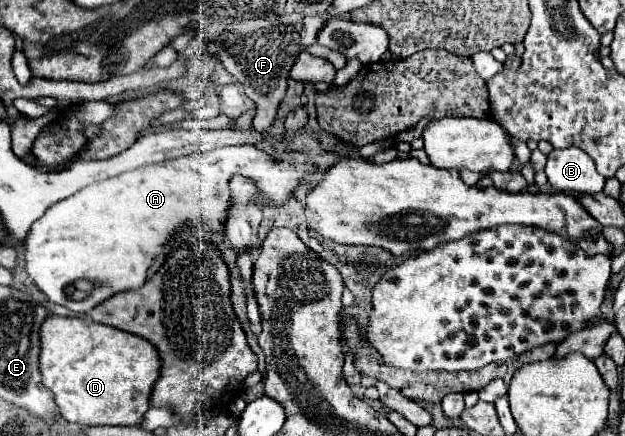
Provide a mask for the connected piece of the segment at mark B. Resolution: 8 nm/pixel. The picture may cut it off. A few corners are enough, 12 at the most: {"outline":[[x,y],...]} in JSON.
{"outline":[[577,146],[551,150],[545,174],[555,190],[597,194],[605,184]]}

